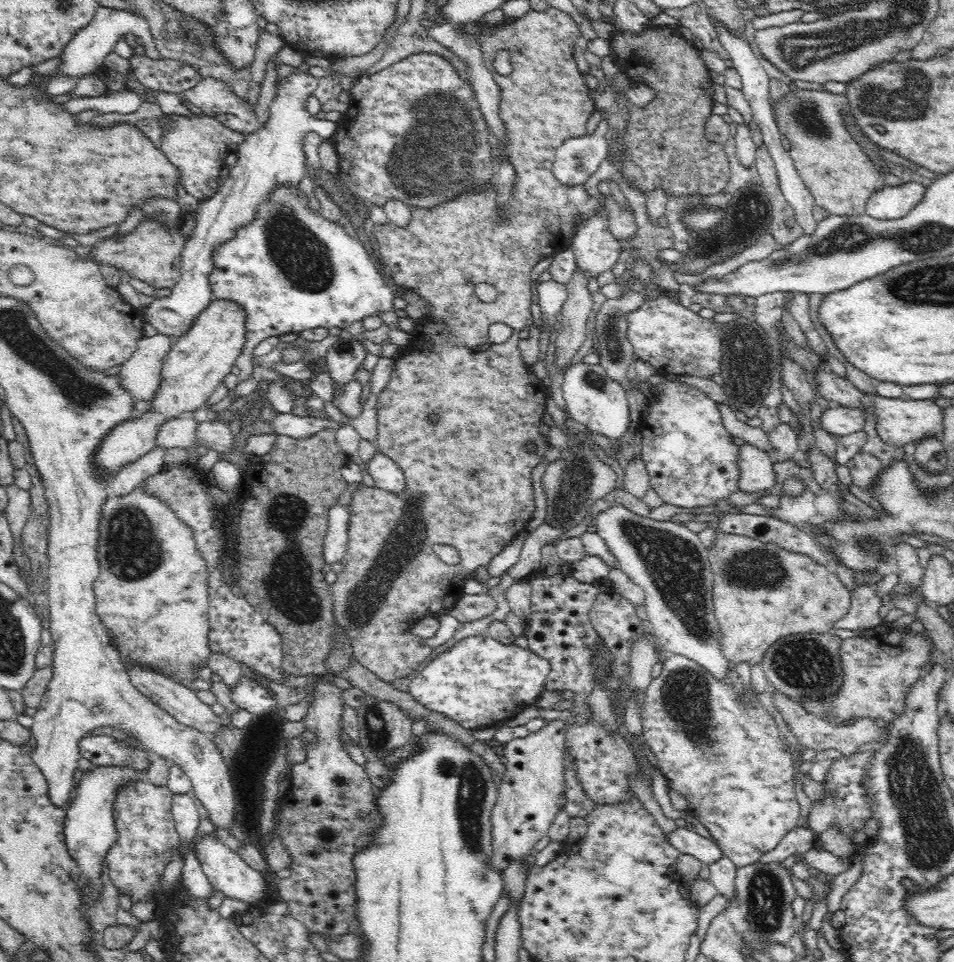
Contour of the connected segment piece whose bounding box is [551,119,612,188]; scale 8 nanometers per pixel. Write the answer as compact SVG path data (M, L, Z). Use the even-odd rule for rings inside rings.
M602 120L593 134L586 134L578 138L566 139L560 142L554 153L551 171L560 184L573 188L580 188L598 170L602 159L607 155L610 145L612 128L608 128L608 120Z

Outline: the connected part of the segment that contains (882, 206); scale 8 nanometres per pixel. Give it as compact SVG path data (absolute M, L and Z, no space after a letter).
M914 180L898 186L884 185L867 198L865 214L876 219L899 219L921 201L926 187Z

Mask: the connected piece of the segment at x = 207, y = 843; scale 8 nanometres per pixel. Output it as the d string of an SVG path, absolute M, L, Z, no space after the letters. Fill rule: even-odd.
M205 834L194 844L200 866L212 886L227 898L242 900L250 905L260 903L266 898L266 880L262 872L251 868L239 855L224 845L216 835Z

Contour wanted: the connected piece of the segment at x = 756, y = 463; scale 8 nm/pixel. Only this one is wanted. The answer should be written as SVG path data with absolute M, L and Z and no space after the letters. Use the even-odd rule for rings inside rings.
M745 443L739 447L737 463L740 469L739 491L761 495L774 490L776 473L768 452Z

